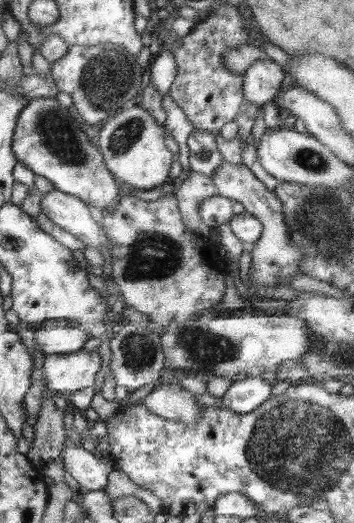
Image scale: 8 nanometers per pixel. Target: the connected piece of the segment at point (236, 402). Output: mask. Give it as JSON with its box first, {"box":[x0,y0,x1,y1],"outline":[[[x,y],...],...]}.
{"box":[221,376,272,414],"outline":[[[260,376],[234,381],[221,403],[236,413],[251,414],[272,397],[272,386]]]}

